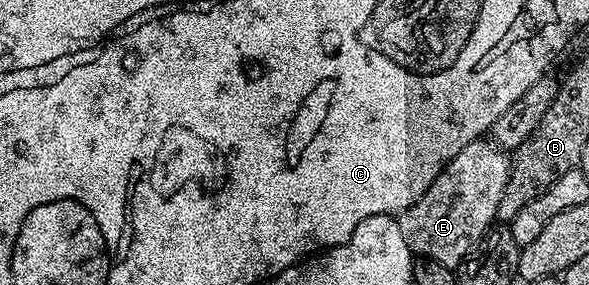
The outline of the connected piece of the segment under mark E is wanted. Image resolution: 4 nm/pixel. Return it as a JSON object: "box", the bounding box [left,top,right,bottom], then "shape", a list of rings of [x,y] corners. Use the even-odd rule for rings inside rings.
{"box":[399,140,510,268],"shape":[[[478,140],[467,144],[459,156],[448,162],[435,176],[431,188],[399,215],[403,240],[407,240],[414,255],[454,268],[460,266],[473,245],[494,225],[499,199],[509,179],[510,161],[510,155],[492,141]]]}

